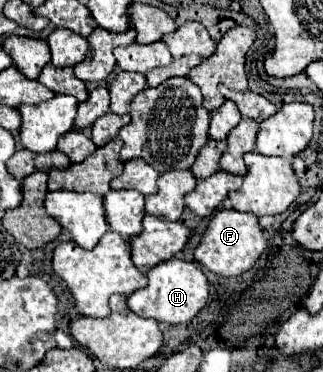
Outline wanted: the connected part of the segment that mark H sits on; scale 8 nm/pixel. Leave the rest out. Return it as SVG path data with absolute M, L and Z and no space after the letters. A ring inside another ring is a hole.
M171 258L159 262L147 272L147 286L127 296L127 306L143 318L153 318L165 324L187 324L205 304L209 296L209 282L205 274L191 262Z

